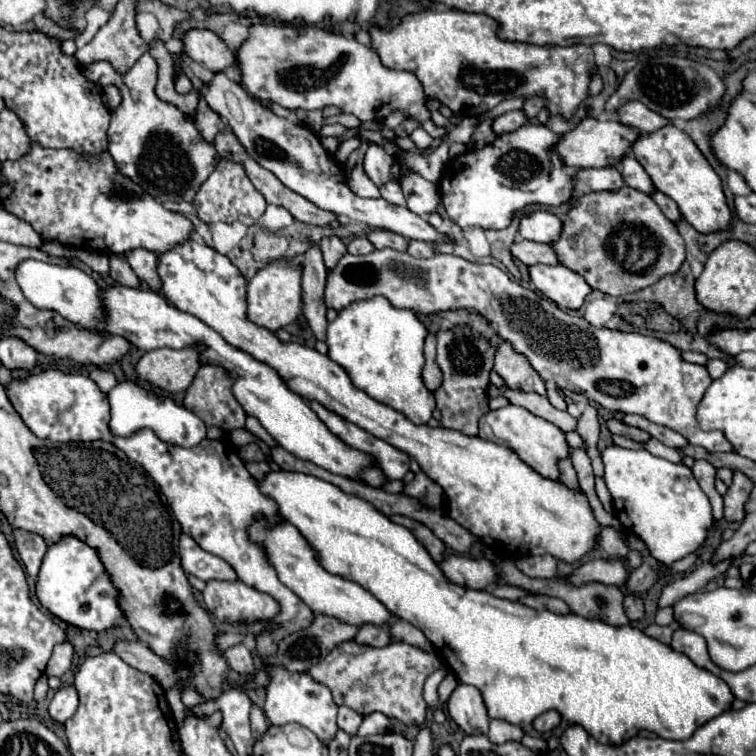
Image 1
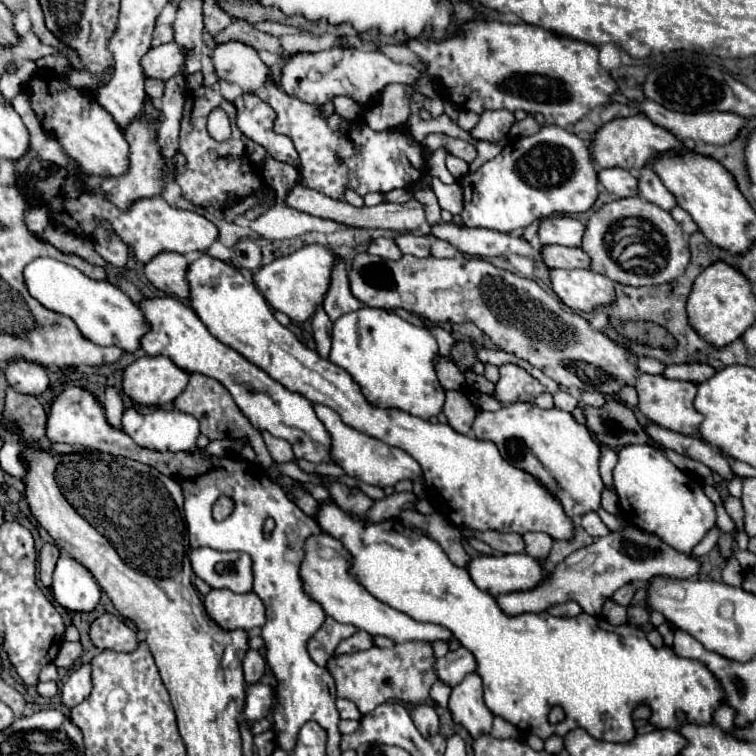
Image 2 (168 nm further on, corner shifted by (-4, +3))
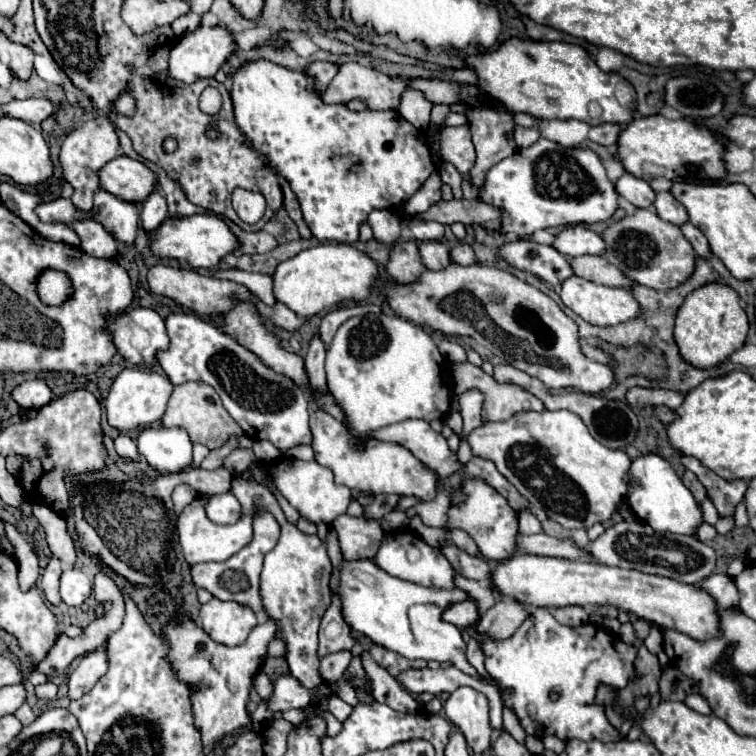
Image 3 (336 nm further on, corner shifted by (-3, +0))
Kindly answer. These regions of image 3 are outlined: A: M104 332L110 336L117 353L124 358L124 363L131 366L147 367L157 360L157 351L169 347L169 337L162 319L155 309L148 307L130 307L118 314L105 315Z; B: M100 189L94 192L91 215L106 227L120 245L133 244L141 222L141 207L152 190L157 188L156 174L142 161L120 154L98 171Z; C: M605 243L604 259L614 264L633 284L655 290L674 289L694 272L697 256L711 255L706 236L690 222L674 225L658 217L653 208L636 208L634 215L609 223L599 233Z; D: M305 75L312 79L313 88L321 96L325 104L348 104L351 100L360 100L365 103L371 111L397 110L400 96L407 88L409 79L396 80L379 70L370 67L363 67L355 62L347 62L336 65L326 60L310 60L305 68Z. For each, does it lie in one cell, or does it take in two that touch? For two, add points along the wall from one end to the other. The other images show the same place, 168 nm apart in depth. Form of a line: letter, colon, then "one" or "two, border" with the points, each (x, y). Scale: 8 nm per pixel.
A: one
B: two, border (101, 188), (125, 200), (142, 202)
C: two, border (680, 226), (681, 234), (697, 255)
D: two, border (340, 65), (331, 79), (327, 91), (321, 96)

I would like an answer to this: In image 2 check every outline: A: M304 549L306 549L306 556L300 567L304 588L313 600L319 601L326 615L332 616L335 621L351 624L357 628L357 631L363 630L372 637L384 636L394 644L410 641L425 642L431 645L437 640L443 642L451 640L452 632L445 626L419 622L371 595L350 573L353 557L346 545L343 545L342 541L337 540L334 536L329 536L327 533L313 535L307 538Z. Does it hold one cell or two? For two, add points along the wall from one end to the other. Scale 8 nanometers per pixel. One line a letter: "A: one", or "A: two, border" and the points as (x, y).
A: one

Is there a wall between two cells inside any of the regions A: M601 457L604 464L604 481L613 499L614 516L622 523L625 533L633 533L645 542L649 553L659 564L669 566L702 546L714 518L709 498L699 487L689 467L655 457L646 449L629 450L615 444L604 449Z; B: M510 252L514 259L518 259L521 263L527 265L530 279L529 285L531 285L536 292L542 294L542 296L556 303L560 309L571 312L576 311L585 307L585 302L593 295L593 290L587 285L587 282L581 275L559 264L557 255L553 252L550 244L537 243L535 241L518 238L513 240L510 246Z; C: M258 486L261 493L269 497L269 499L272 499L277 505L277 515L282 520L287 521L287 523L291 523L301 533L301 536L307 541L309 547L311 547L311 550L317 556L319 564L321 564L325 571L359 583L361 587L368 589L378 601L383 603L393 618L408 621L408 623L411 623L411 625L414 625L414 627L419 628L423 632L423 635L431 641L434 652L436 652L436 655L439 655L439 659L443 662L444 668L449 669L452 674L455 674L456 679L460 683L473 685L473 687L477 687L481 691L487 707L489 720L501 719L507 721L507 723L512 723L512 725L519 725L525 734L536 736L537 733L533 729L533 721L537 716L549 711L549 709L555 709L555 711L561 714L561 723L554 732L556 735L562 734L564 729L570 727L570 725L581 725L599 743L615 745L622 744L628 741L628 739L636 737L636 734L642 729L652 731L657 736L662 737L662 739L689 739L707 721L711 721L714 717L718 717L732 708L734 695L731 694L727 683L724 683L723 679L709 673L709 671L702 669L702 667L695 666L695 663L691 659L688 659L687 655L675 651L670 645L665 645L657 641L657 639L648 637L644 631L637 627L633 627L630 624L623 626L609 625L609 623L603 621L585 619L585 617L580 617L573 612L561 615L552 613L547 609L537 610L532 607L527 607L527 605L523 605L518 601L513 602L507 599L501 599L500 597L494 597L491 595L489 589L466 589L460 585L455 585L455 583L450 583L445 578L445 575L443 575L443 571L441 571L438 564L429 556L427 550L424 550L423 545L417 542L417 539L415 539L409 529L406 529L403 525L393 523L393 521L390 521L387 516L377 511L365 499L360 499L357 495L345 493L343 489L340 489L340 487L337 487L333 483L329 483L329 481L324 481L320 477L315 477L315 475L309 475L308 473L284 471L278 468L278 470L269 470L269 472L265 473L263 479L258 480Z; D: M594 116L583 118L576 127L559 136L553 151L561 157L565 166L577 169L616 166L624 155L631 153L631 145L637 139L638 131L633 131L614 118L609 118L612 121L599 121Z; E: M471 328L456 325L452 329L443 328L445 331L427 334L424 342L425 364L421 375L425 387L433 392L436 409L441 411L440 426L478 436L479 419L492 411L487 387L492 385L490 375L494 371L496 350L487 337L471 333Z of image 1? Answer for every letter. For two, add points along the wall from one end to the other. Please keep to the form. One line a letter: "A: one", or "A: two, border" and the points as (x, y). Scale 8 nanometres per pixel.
A: one
B: two, border (558, 264), (538, 263), (527, 266)
C: one
D: one
E: two, border (435, 332), (435, 361), (441, 375), (441, 381), (434, 392)

